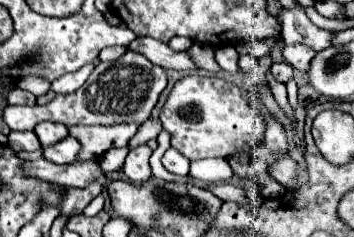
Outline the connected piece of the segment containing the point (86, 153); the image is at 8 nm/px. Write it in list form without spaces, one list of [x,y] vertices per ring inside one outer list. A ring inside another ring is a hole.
[[[120,123],[120,125],[112,125],[112,127],[76,125],[76,127],[68,127],[68,129],[70,129],[70,135],[80,139],[80,143],[82,143],[78,159],[88,161],[88,159],[100,159],[112,147],[126,147],[128,141],[138,131],[138,125],[136,123]]]

